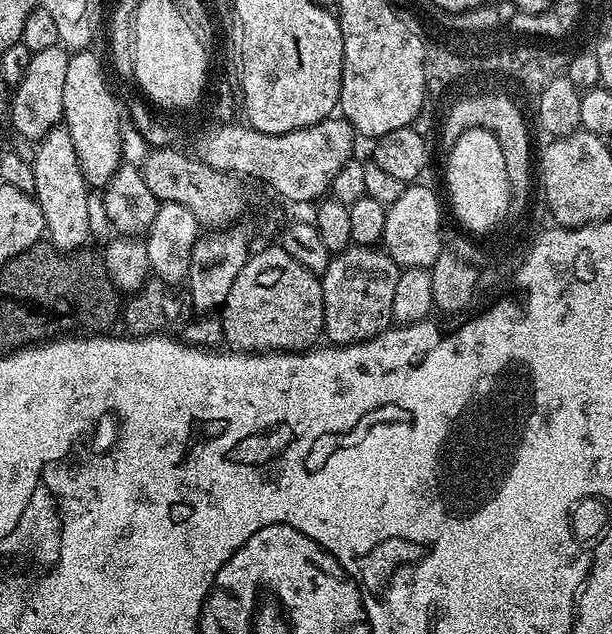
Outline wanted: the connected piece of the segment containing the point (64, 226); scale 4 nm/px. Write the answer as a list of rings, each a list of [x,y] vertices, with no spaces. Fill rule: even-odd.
[[[52,129],[35,146],[36,158],[30,164],[34,171],[34,194],[44,216],[44,228],[50,244],[61,253],[71,253],[85,248],[84,240],[89,240],[89,212],[86,207],[90,186],[82,175],[80,160],[74,147],[74,139],[70,139],[67,129]]]

